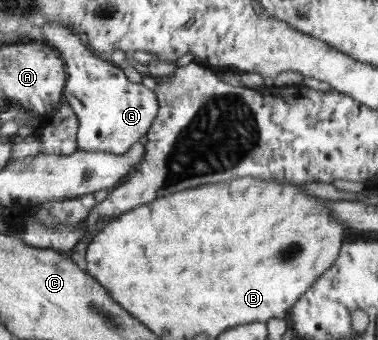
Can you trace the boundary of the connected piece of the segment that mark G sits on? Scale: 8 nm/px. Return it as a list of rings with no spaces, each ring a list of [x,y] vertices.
[[[48,22],[43,28],[42,36],[47,44],[60,51],[66,63],[68,80],[64,89],[64,98],[74,106],[79,117],[77,138],[81,151],[125,154],[143,136],[149,135],[153,123],[160,114],[159,98],[153,90],[149,90],[139,82],[131,82],[131,78],[127,78],[127,72],[122,70],[122,66],[118,67],[108,58],[96,54],[89,46],[85,46],[70,28],[58,22]]]

